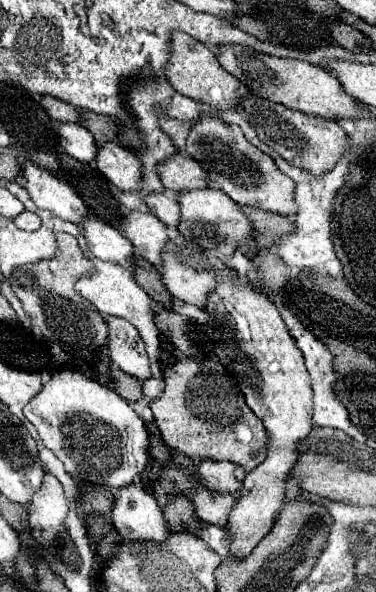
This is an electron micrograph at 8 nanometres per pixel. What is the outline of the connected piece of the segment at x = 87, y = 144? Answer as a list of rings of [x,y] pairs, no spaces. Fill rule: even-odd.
[[[58,123],[58,135],[60,145],[66,149],[66,153],[80,163],[92,163],[96,159],[98,147],[86,127],[80,127],[76,123]]]

